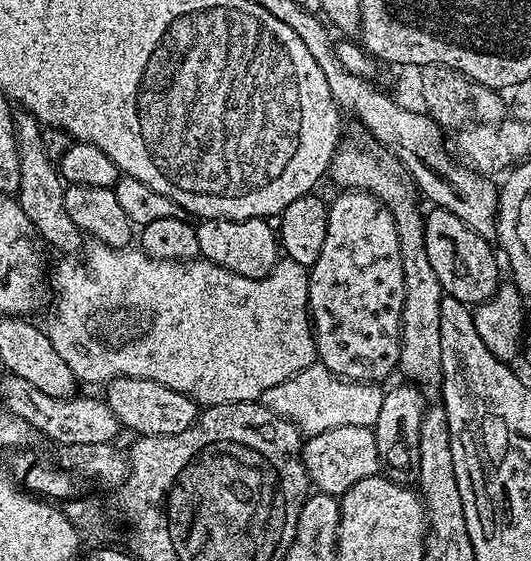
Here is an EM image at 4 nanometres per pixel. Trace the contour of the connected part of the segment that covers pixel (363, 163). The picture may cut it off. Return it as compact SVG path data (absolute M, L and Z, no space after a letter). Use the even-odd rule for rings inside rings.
M358 129L355 135L347 134L344 142L339 146L338 152L330 163L329 178L334 178L338 189L349 189L352 191L366 191L374 195L392 213L396 221L396 229L400 237L400 253L402 264L406 274L406 301L402 310L402 344L400 345L400 361L398 371L406 374L411 384L419 389L442 386L442 370L440 369L440 301L444 294L440 285L440 277L436 277L432 264L428 262L428 253L424 249L424 229L426 221L423 208L418 208L419 196L416 188L409 178L404 174L404 168L385 147L372 141L365 130Z

